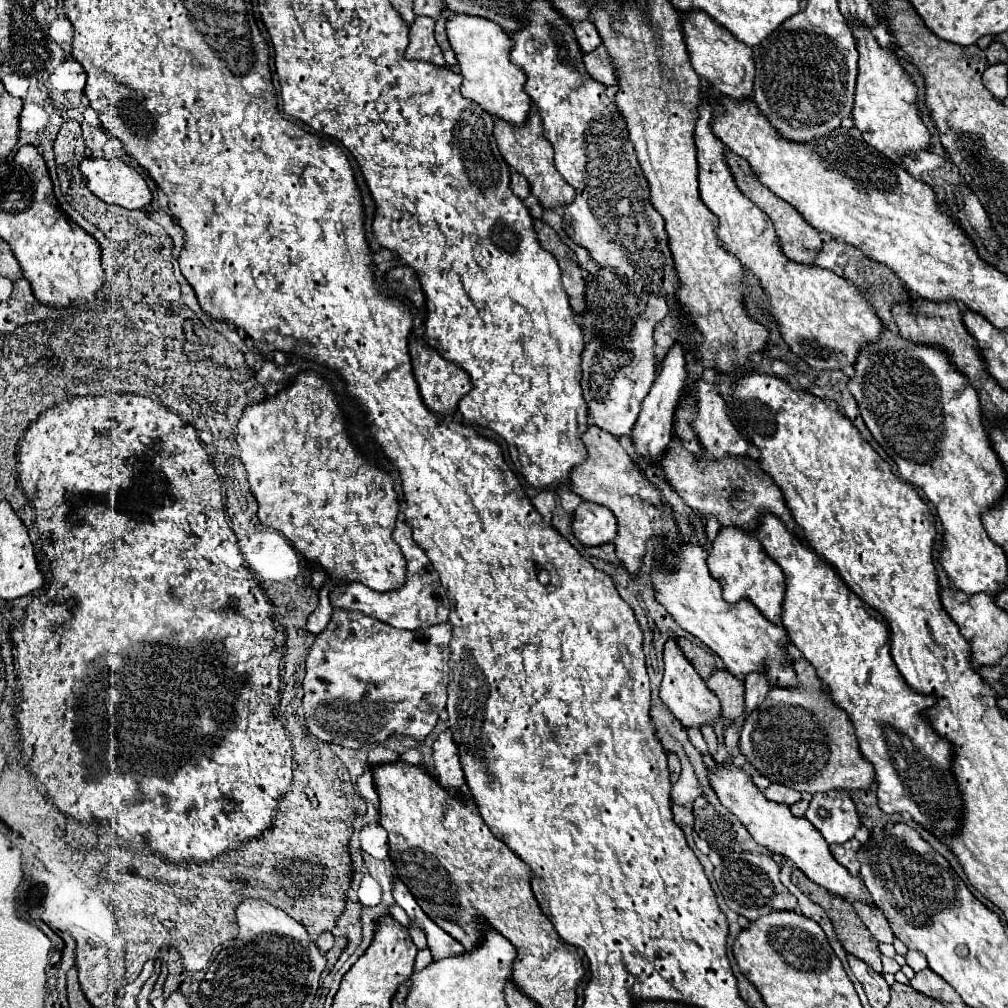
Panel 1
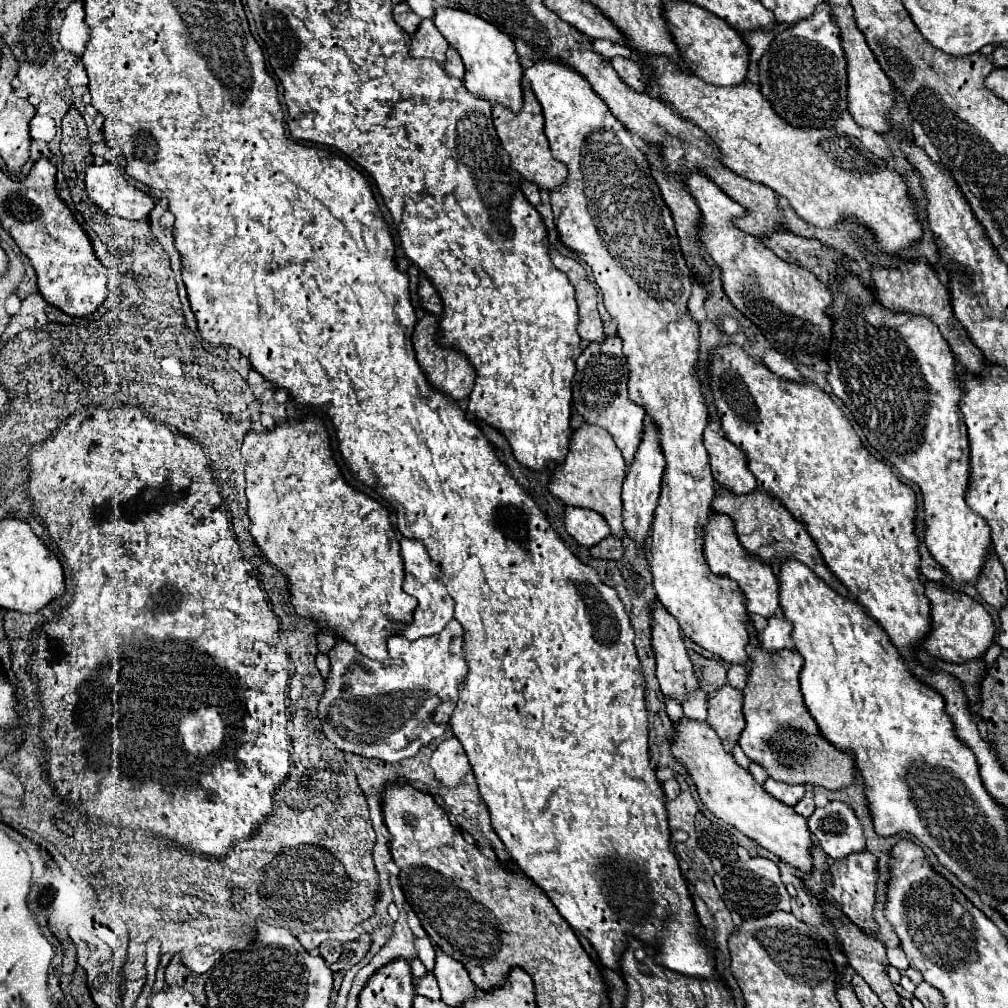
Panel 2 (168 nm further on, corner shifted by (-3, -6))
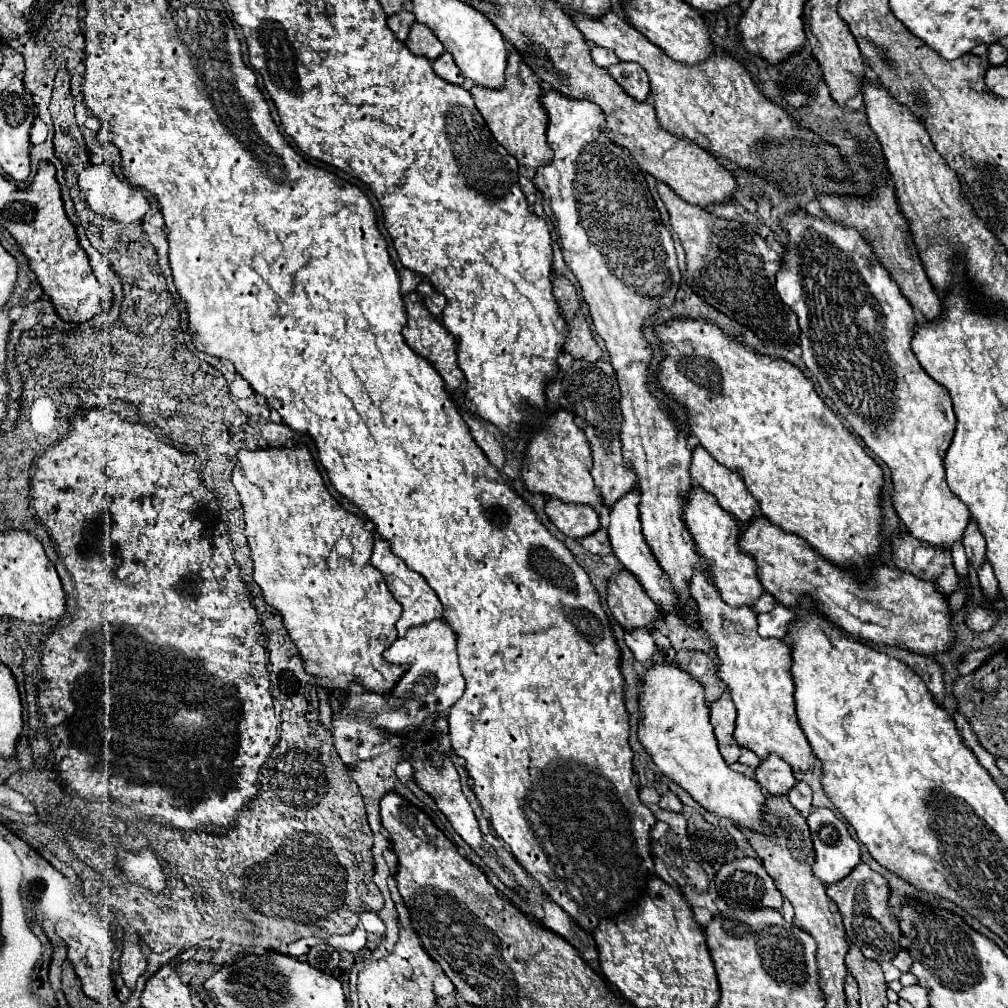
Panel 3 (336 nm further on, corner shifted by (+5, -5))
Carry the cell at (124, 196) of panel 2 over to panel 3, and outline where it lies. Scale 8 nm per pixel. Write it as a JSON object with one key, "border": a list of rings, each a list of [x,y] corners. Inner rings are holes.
{"border":[[[102,163],[102,165],[88,165],[88,167],[80,173],[80,177],[78,177],[78,187],[80,187],[80,191],[84,193],[86,203],[90,205],[92,211],[96,211],[96,213],[100,213],[100,215],[104,215],[104,217],[116,219],[116,221],[120,221],[120,223],[140,221],[140,219],[146,215],[146,211],[148,211],[148,201],[146,201],[146,197],[144,197],[138,189],[130,187],[126,181],[120,181],[120,179],[116,177],[116,173],[114,173],[108,165],[104,165],[104,163]]]}

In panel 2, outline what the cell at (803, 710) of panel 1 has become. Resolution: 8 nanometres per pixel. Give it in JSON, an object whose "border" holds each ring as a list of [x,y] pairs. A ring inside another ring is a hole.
{"border":[[[758,638],[748,644],[750,678],[744,688],[746,726],[740,734],[744,754],[760,764],[770,778],[786,784],[812,784],[826,790],[842,790],[856,782],[854,754],[832,746],[808,712],[800,692],[800,670],[804,660],[798,652],[762,652]]]}

